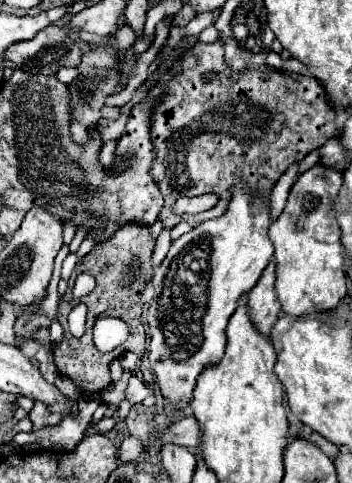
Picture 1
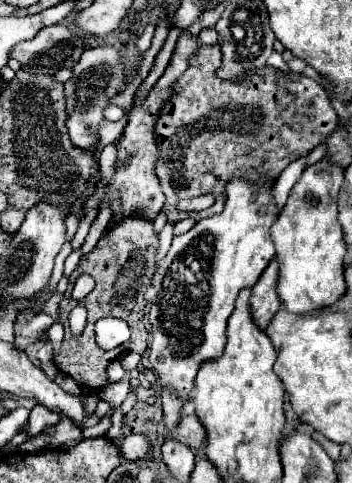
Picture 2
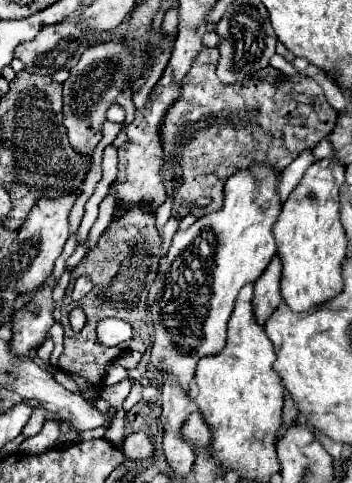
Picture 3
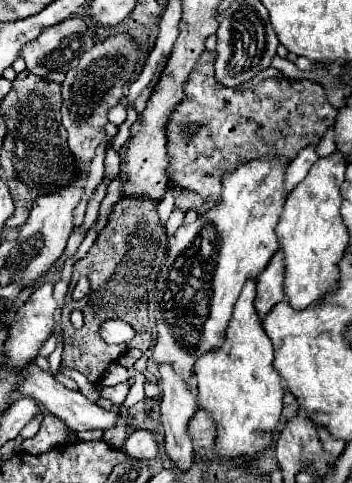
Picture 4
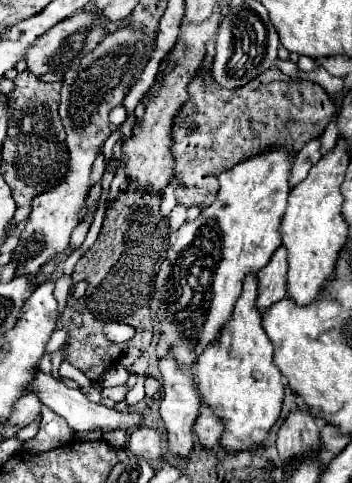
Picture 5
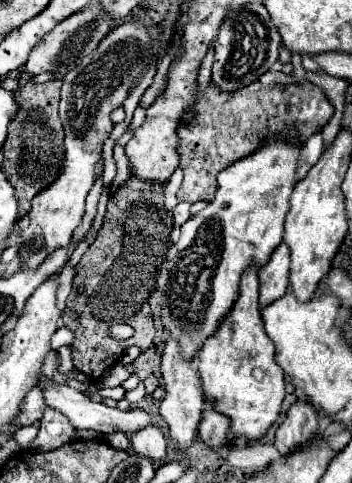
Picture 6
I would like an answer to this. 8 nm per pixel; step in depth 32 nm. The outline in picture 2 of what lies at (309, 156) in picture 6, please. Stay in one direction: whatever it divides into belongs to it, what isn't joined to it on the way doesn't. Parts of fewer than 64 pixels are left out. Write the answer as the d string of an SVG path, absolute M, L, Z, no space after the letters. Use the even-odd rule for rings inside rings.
M302 156L298 158L296 162L292 162L276 180L276 186L274 186L274 198L276 198L276 204L278 208L282 208L286 204L286 198L290 194L290 190L294 188L294 184L300 180L304 168L306 168L306 162L308 162L308 156Z

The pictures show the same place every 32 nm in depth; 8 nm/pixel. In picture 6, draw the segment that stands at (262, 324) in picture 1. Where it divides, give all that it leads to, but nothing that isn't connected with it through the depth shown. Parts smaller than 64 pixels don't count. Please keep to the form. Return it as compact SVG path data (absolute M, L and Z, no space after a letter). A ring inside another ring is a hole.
M282 242L270 256L270 260L258 270L260 274L260 306L268 306L272 300L280 298L290 282L290 248L286 242Z

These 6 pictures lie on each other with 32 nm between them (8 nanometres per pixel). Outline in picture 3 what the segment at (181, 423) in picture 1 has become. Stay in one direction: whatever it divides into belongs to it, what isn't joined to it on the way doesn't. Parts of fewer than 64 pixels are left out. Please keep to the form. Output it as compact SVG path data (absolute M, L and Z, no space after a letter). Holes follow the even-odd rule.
M198 410L192 412L192 416L188 418L188 424L184 426L184 436L188 436L188 440L192 440L192 444L198 448L210 448L212 428Z

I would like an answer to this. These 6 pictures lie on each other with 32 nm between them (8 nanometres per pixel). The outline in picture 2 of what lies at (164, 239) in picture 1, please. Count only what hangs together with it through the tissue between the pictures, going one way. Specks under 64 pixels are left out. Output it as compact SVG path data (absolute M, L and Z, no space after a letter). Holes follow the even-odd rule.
M168 222L164 228L162 228L162 232L158 234L160 236L160 252L158 252L158 260L160 258L164 258L166 256L166 252L168 252L168 248L170 248L170 242L172 242L172 236L174 236L174 222Z

